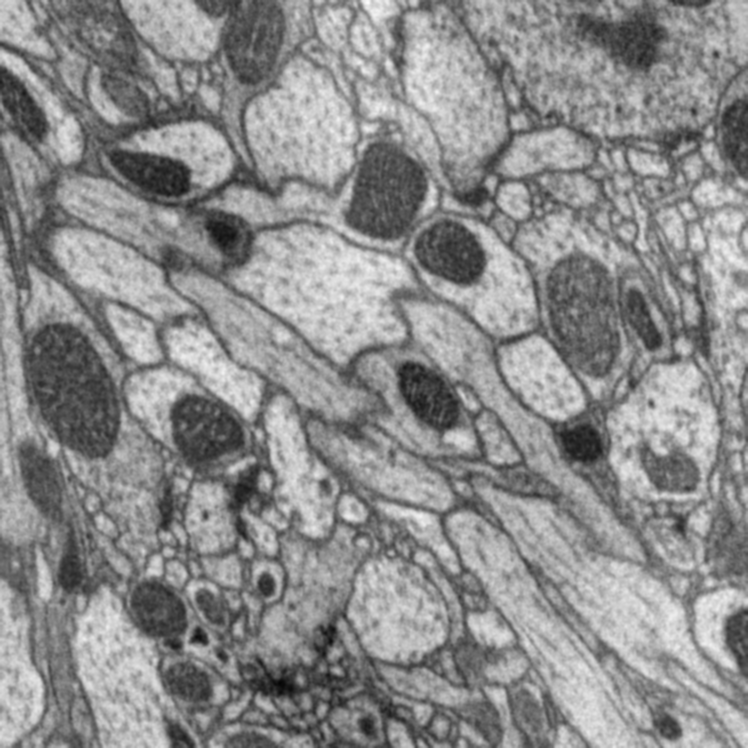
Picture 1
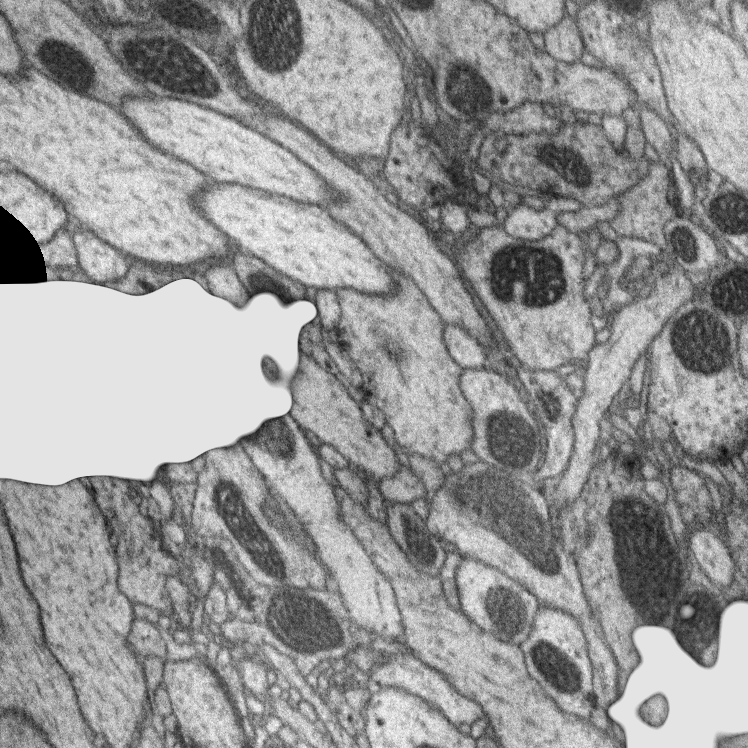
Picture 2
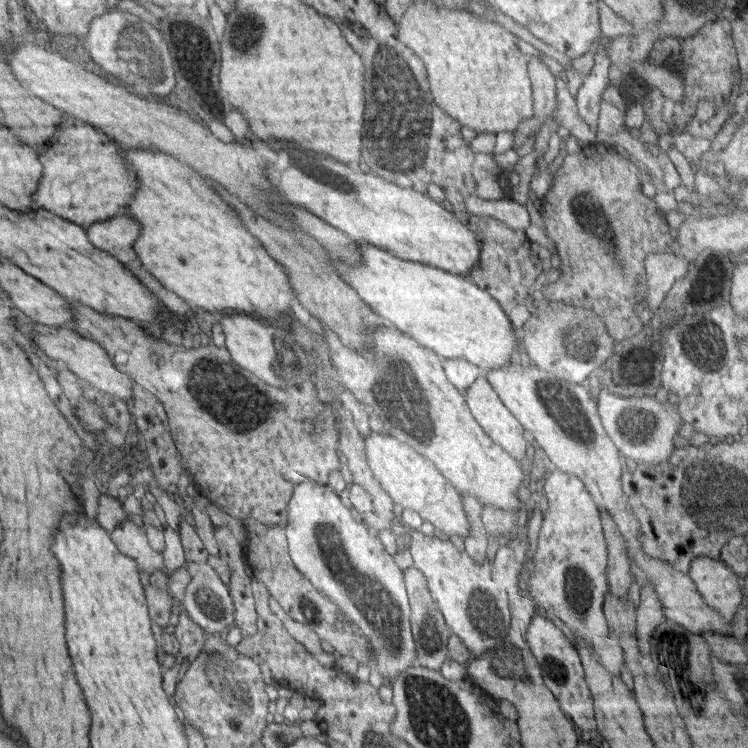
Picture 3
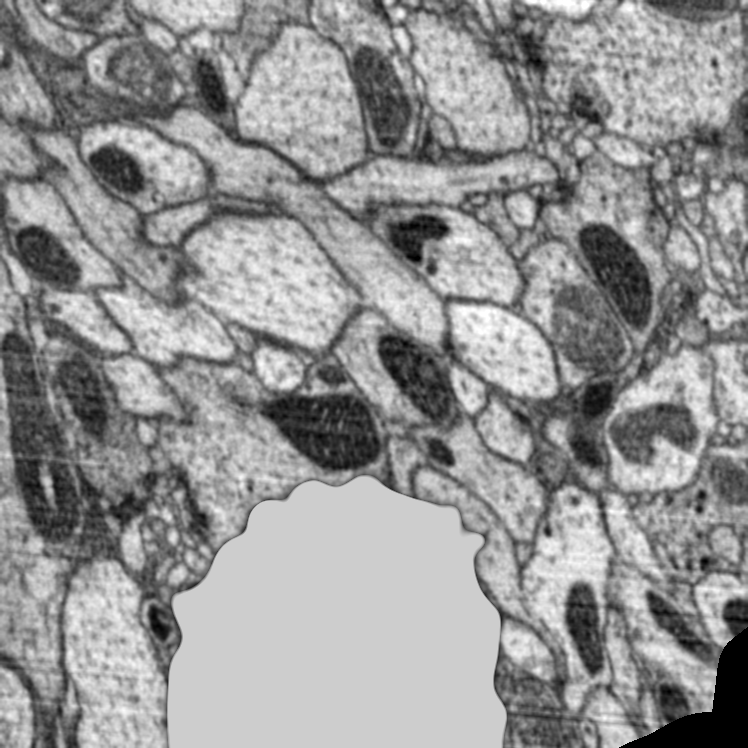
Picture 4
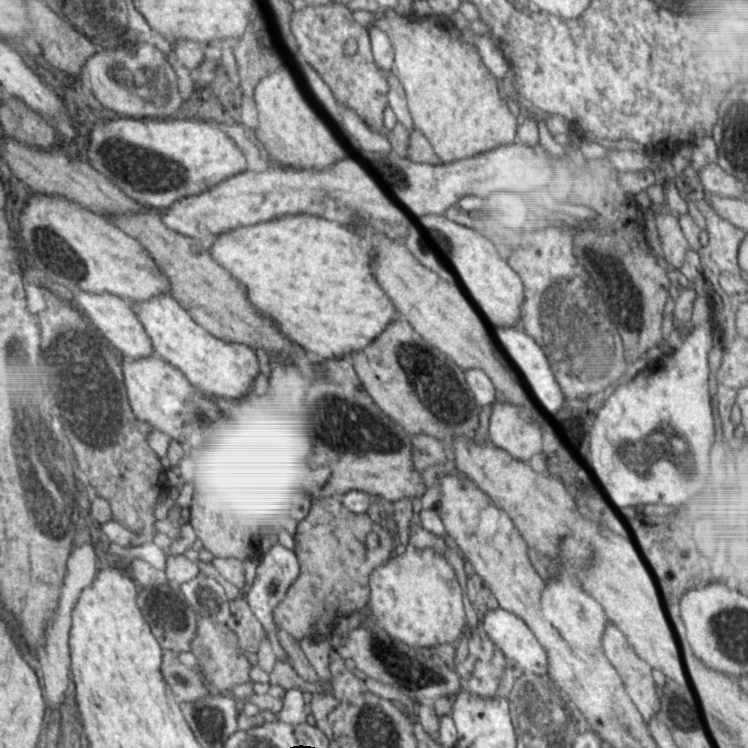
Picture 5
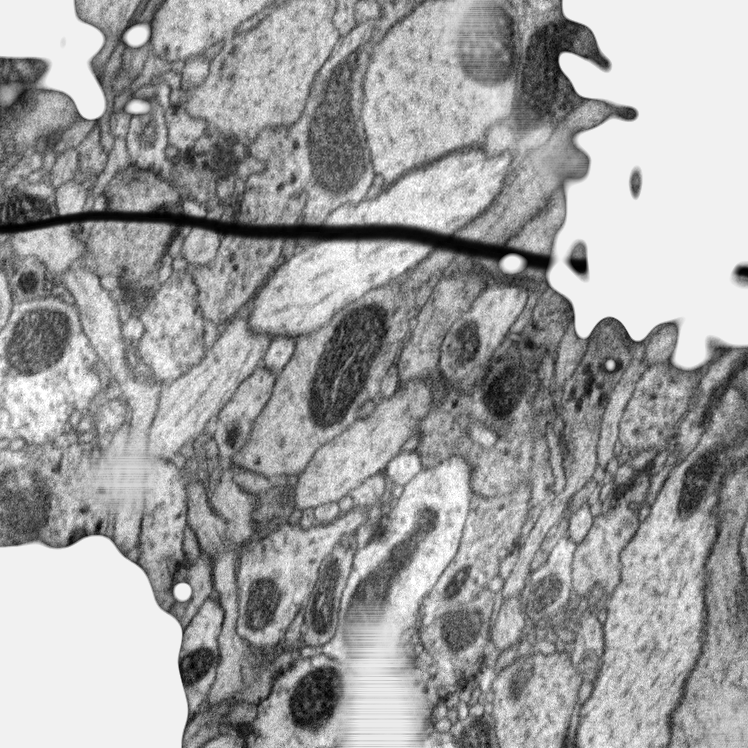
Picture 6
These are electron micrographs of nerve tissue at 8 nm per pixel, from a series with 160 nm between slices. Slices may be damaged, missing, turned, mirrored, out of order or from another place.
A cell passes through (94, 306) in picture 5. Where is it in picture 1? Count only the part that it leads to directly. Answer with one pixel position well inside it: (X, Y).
(139, 339)

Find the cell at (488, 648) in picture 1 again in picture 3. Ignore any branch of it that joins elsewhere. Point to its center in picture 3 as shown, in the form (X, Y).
(560, 663)

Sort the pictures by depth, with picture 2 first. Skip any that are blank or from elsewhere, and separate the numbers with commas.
2, 6, 3, 4, 5, 1

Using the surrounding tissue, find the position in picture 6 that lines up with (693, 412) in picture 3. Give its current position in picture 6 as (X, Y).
(46, 408)

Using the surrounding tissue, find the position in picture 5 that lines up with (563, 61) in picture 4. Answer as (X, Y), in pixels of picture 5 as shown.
(556, 65)

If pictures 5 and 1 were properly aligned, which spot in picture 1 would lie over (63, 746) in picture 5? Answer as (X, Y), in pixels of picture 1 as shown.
(61, 747)

